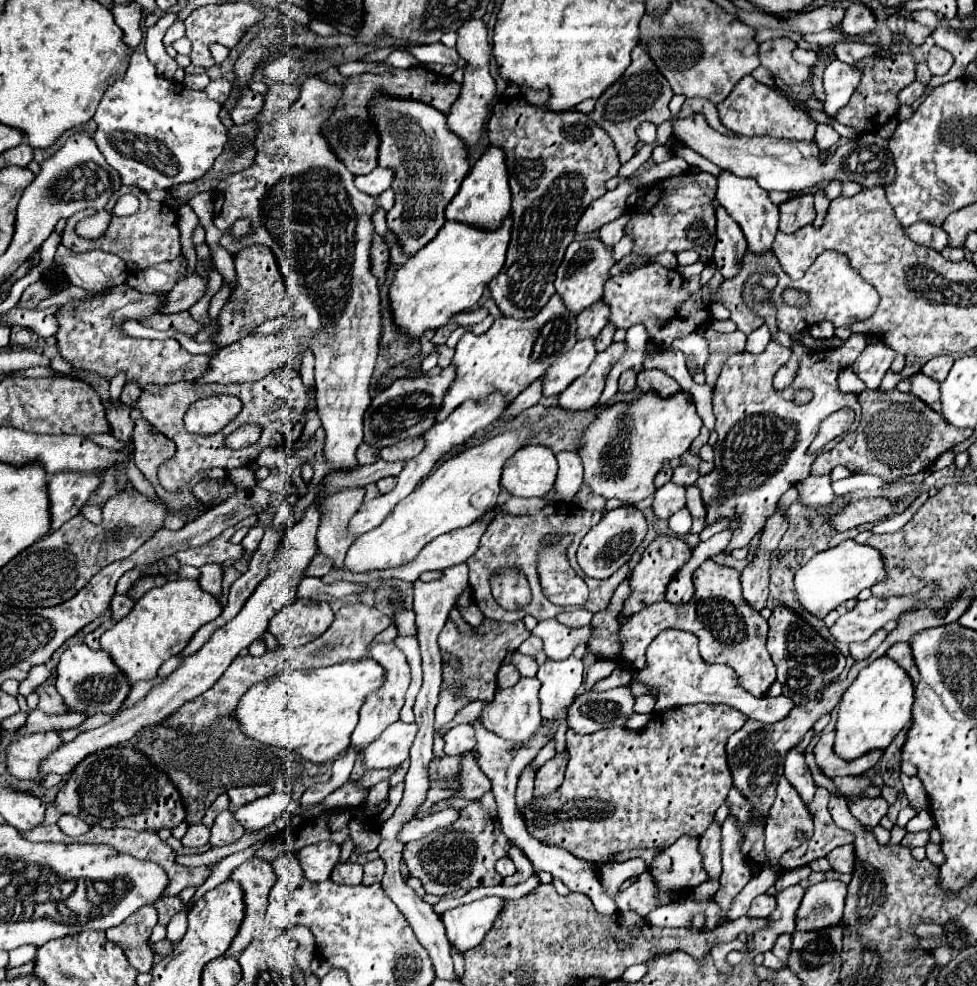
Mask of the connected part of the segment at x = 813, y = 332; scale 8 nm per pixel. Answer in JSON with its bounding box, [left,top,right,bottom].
[809,322,835,339]

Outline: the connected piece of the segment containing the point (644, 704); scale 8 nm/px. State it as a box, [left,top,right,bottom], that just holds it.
[636,694,656,712]

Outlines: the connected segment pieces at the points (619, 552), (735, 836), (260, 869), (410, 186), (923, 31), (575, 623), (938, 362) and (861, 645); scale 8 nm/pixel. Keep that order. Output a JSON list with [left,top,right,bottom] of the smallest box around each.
[[578,506,648,578],[716,816,752,922],[226,858,274,956],[368,90,468,254],[904,18,932,45],[556,608,594,628],[922,354,954,382],[850,630,886,660]]

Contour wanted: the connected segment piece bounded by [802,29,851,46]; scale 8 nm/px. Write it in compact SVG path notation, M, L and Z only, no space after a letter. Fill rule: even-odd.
M828 29L819 33L805 34L802 37L809 43L823 46L840 42L843 39L851 39L850 37L845 36L842 31L837 29Z

